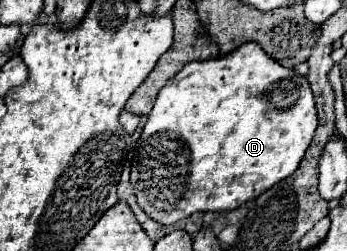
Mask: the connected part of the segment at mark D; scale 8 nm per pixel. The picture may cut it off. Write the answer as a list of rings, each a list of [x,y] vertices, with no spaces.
[[[247,42],[223,58],[189,62],[161,88],[137,142],[131,170],[137,202],[147,216],[165,226],[193,212],[235,210],[291,176],[305,156],[315,128],[317,110],[307,78],[279,66],[259,44]]]

